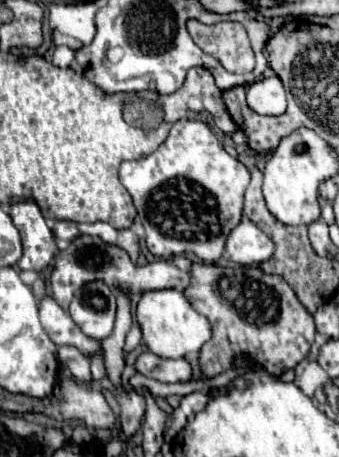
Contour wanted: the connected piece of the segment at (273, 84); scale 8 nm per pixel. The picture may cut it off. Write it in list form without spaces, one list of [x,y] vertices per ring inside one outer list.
[[[270,76],[260,82],[254,82],[246,90],[246,104],[256,114],[280,116],[286,110],[286,94],[280,78]]]

